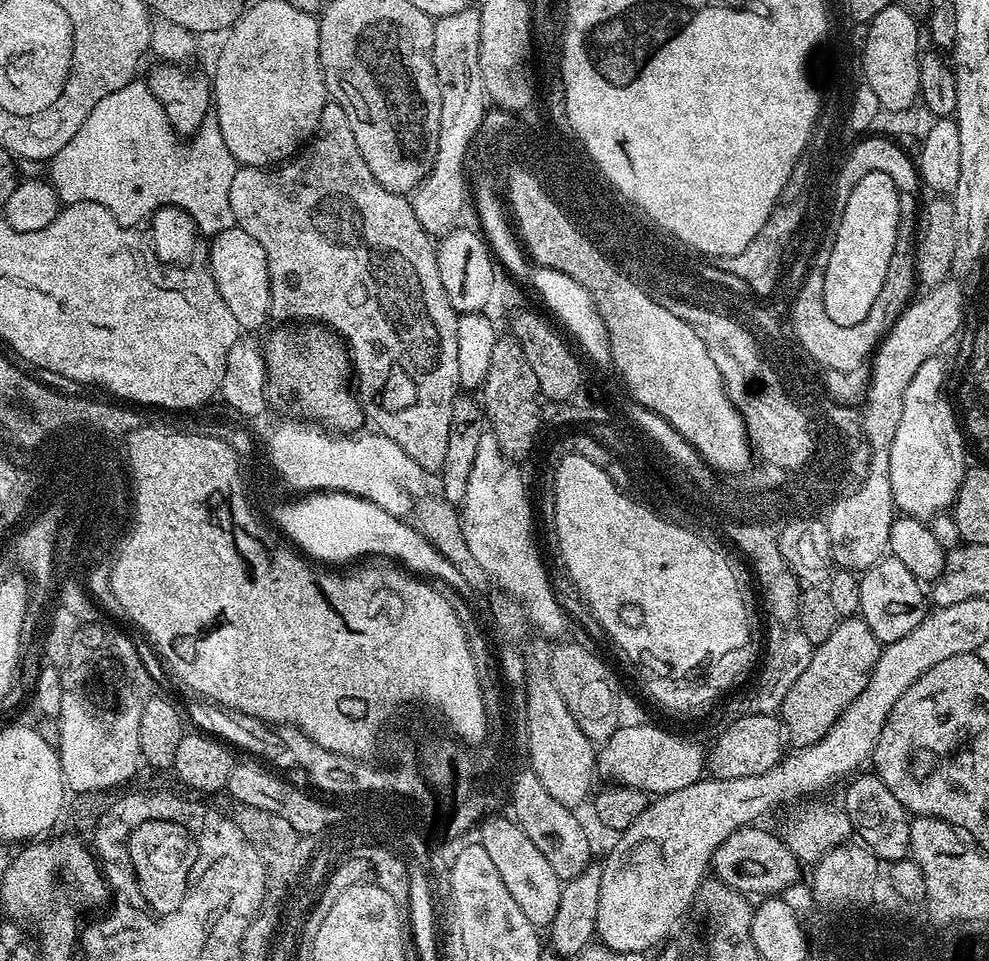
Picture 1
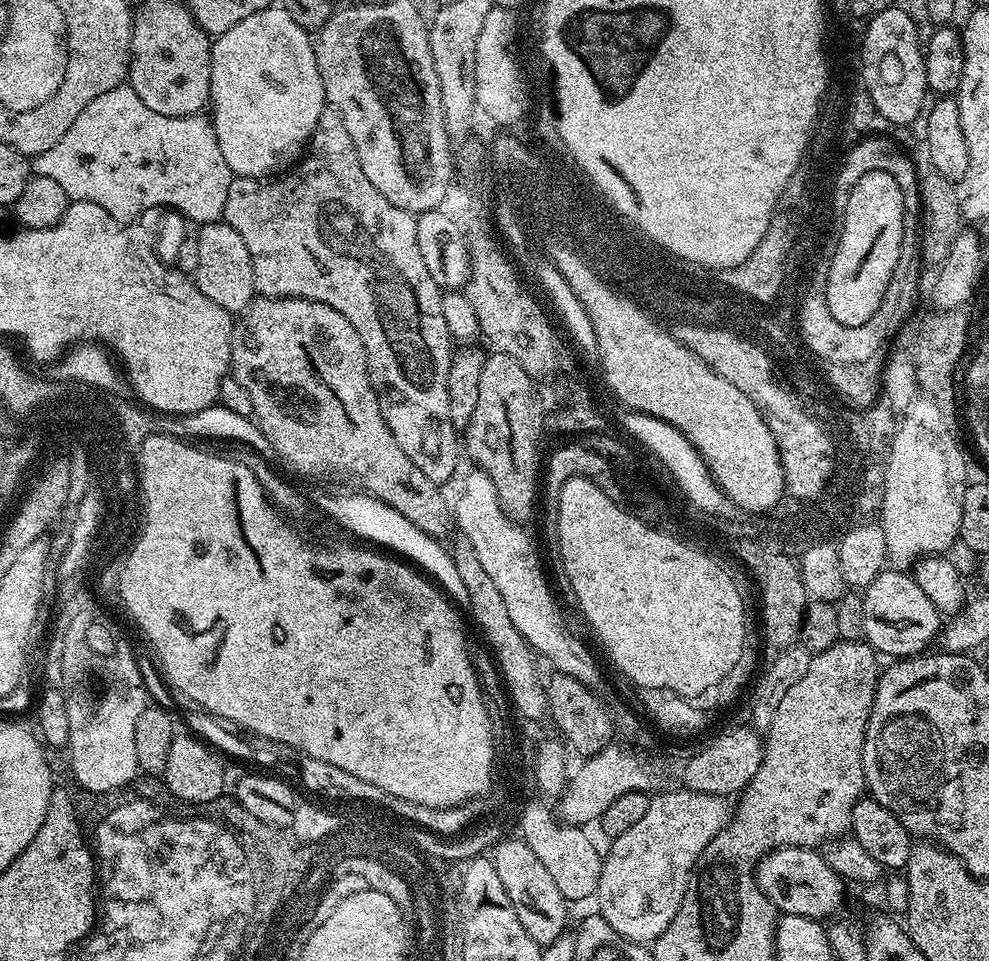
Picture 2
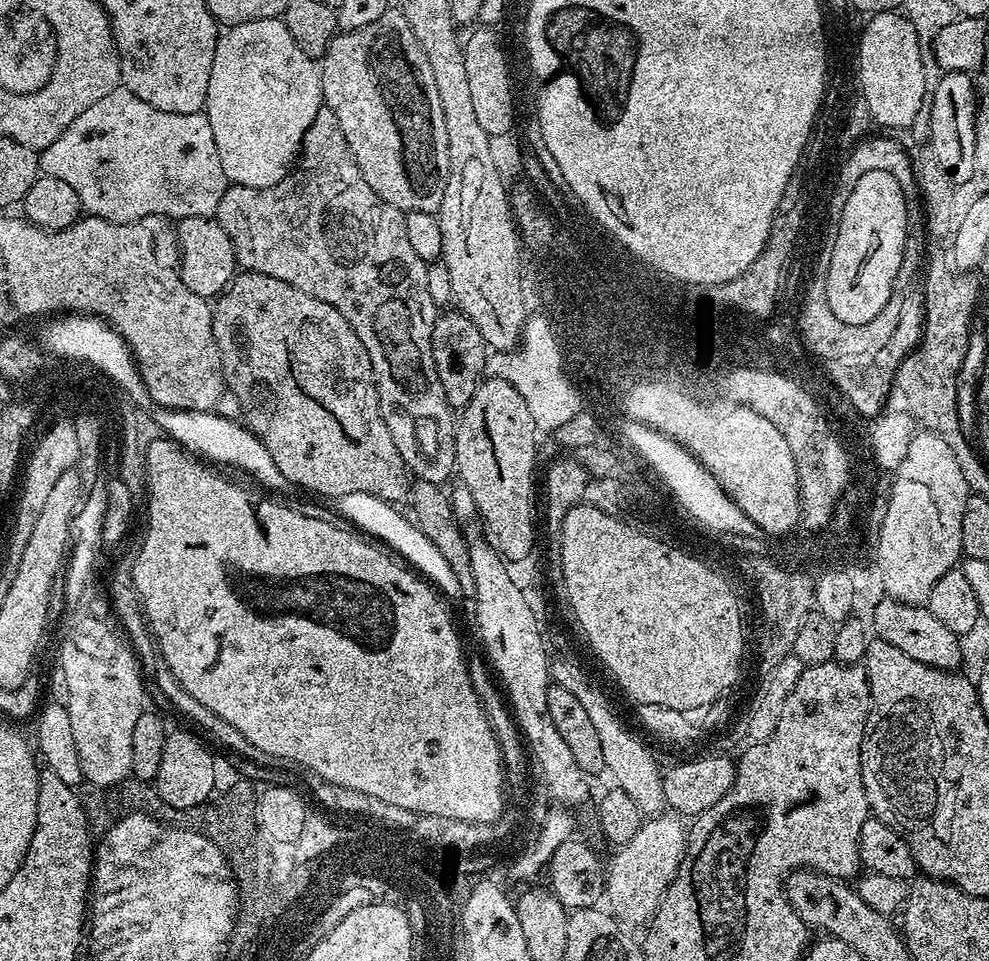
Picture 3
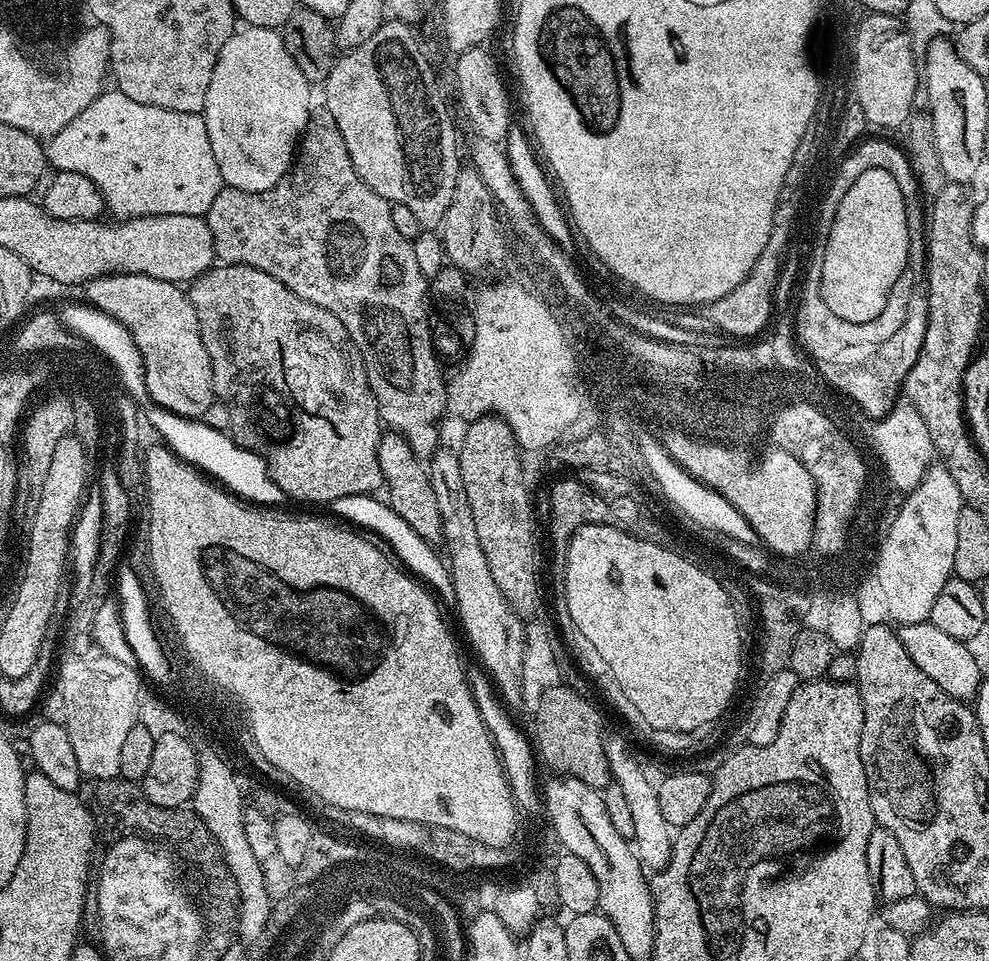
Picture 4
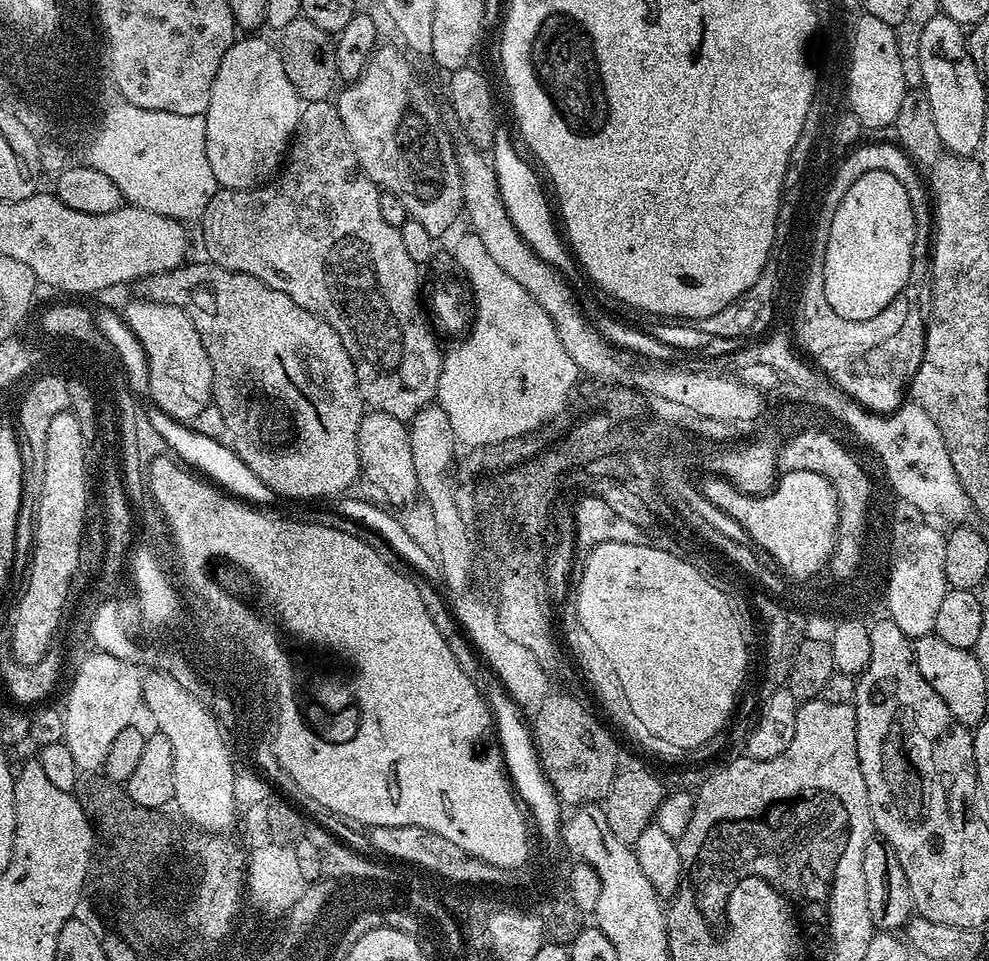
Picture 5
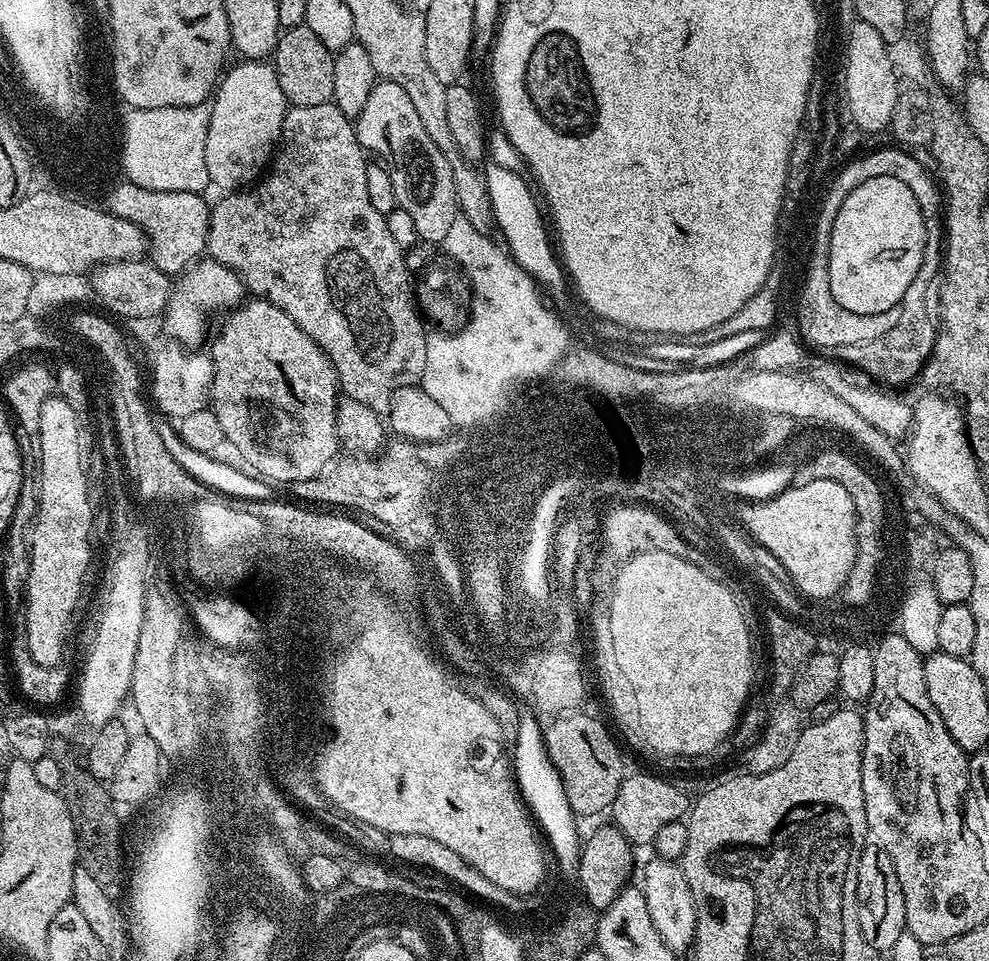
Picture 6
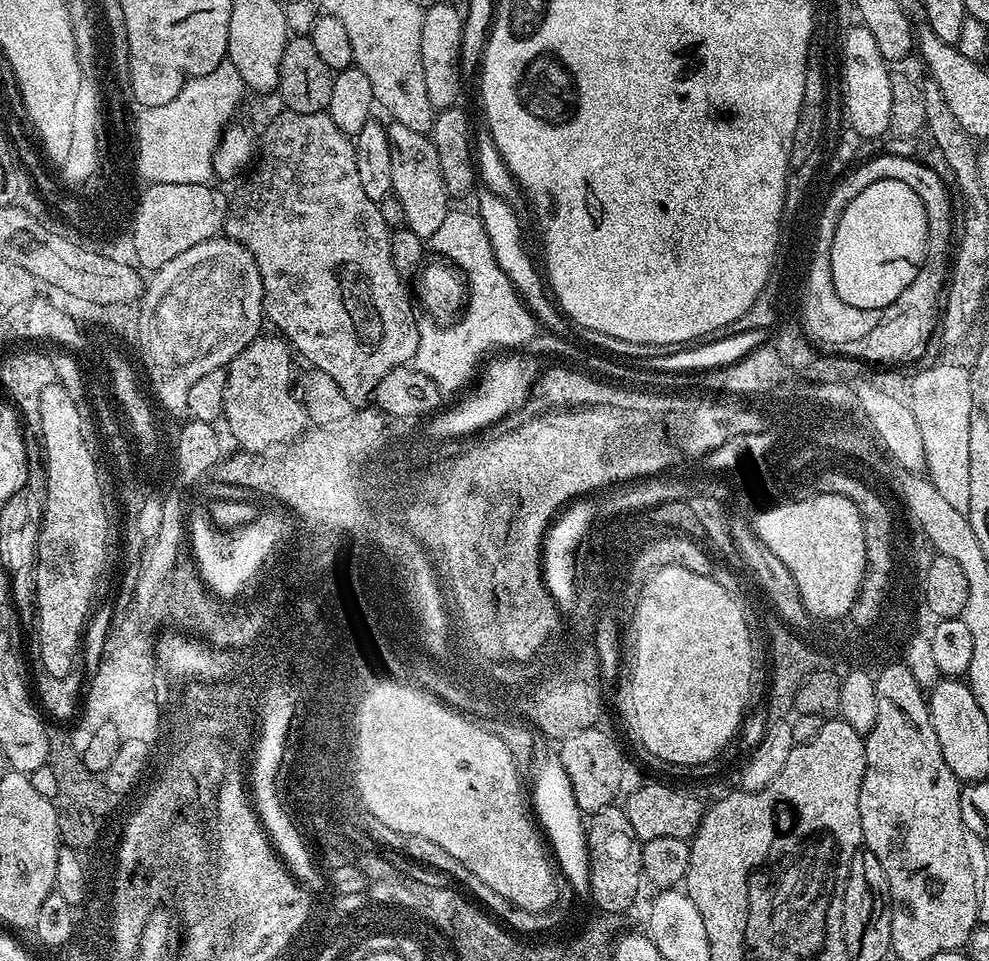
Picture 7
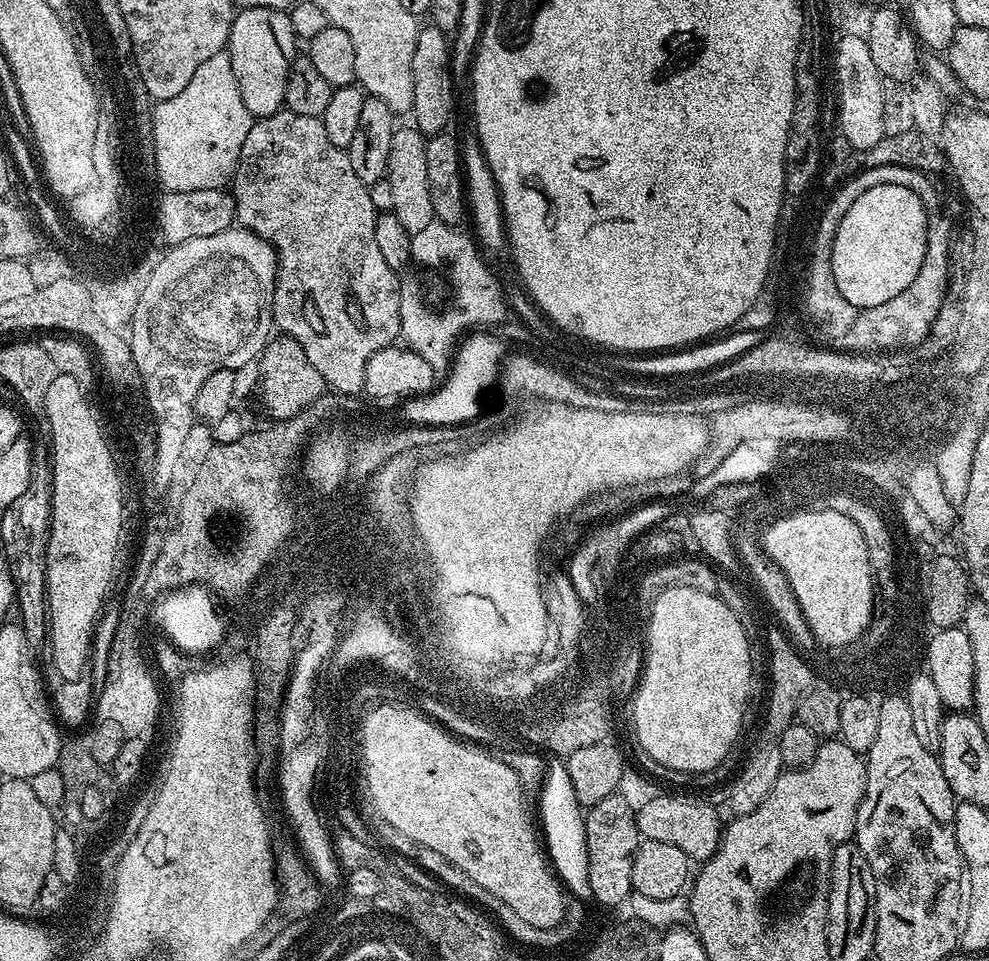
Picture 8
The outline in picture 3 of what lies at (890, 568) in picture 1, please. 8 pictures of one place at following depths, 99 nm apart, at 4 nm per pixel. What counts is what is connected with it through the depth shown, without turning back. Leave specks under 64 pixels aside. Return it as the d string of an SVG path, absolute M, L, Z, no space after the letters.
M884 599L878 602L876 608L871 609L871 616L872 624L870 620L870 628L875 639L890 642L890 646L898 646L898 650L902 650L902 654L910 654L910 658L914 658L926 666L934 666L947 672L961 667L959 664L964 660L964 652L960 649L961 637L955 636L950 630L946 630L946 626L942 626L942 622L938 622L938 618L934 618L934 614L930 614L927 607L919 604L904 604L900 600Z

